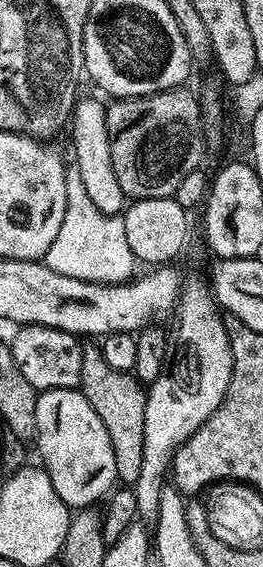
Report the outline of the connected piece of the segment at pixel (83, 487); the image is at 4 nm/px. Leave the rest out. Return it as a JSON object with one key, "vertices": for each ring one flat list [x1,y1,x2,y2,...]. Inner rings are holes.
{"vertices":[[80,388,46,389,37,395,35,423,35,446,41,452,40,464,51,479,51,487,55,487,55,495,77,511,96,506,96,501,100,502,114,488,117,472,107,427,95,415,95,407,87,403]]}

